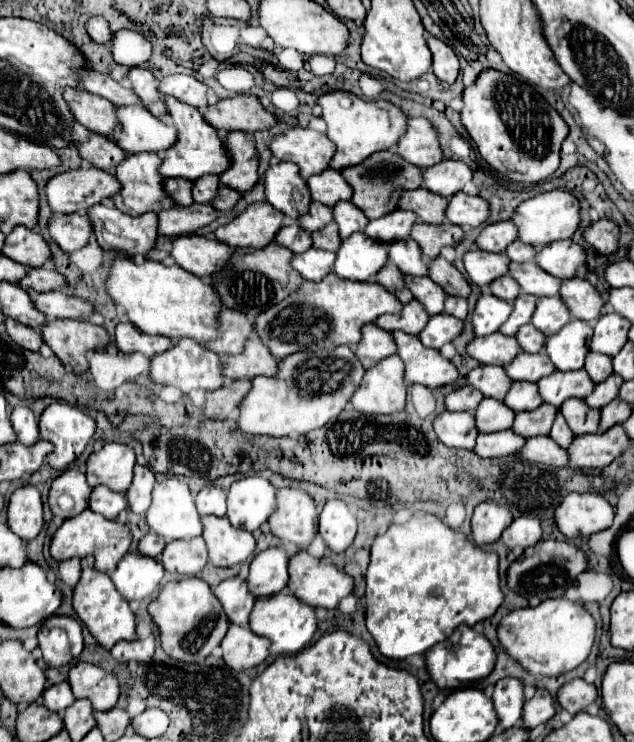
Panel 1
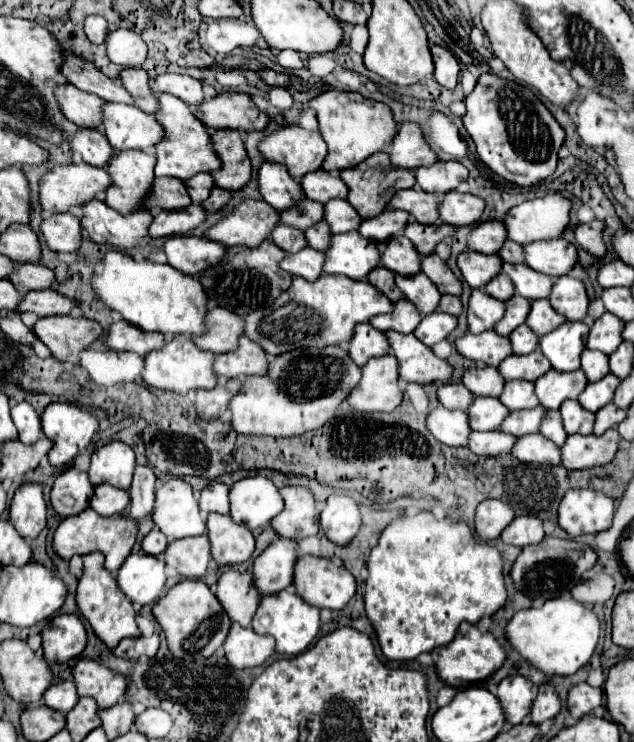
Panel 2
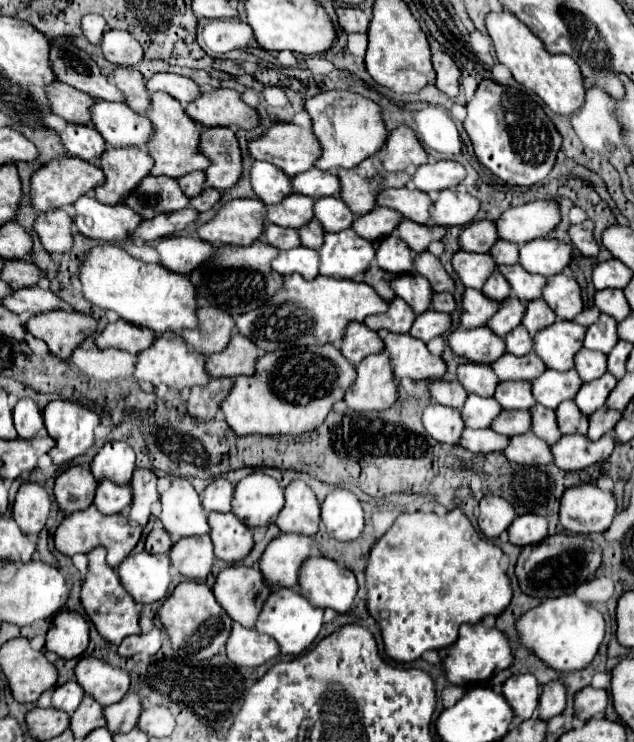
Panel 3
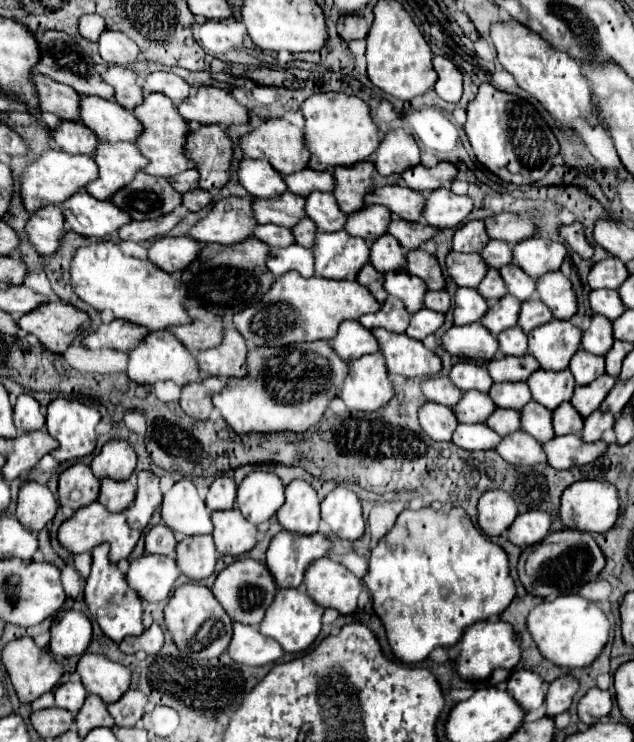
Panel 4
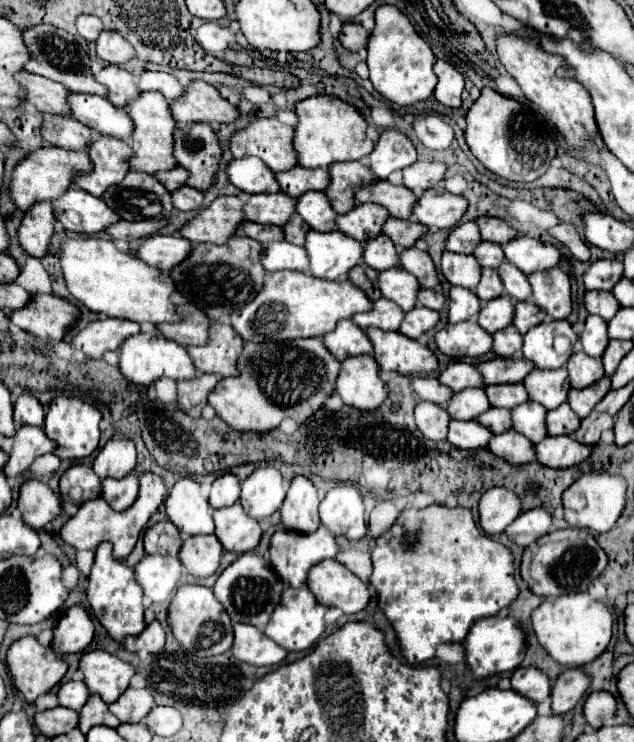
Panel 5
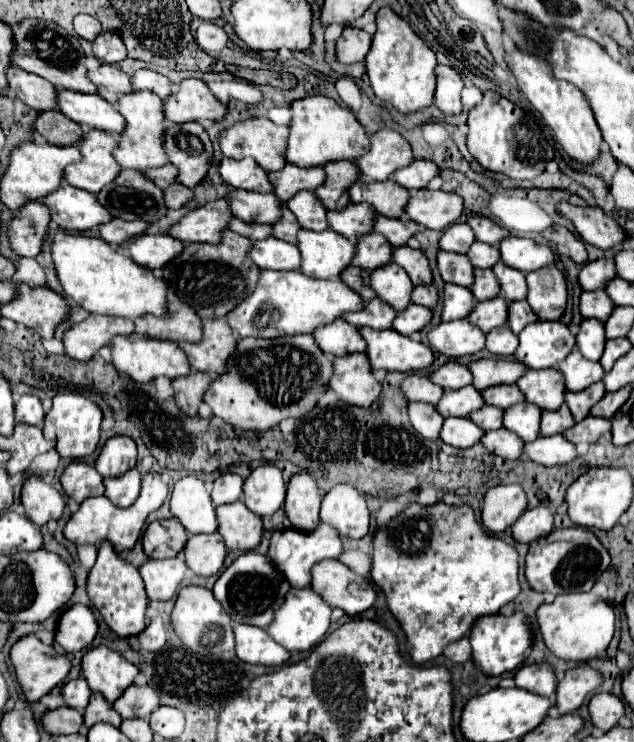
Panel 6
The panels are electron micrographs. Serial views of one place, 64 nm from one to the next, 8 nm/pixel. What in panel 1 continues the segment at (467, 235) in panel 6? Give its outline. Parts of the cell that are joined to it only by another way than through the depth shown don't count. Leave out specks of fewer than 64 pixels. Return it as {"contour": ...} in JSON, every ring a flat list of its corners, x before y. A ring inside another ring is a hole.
{"contour":[[506,220,506,222,486,224,476,244,480,250,486,250,486,252,504,252,508,244,512,244,516,238,518,238,516,226,510,220]]}

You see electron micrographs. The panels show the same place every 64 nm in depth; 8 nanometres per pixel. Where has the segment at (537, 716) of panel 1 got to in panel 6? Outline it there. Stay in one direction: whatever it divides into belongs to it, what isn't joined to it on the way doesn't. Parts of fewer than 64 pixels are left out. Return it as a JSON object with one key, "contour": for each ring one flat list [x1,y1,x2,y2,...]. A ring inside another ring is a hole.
{"contour":[[580,664,572,670,566,670,564,678,556,686,556,708,560,714,574,712,584,698,594,692,602,682,598,670,590,668,588,664]]}

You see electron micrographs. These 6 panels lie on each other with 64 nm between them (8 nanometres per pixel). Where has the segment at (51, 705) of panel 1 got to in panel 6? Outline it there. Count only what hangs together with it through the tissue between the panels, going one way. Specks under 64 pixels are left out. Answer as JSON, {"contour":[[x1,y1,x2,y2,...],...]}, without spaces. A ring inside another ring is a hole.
{"contour":[[78,678,78,680,72,680,72,682,66,682,62,686,62,698,66,702,66,706,70,708,76,708,76,710,82,710,88,706,88,698,90,698,90,688,86,684,86,680]]}

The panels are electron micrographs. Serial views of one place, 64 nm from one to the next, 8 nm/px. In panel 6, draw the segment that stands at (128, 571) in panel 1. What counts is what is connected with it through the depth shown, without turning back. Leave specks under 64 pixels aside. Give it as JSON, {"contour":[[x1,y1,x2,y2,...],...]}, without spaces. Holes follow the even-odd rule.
{"contour":[[176,556,166,560,148,560,138,570,150,600,172,600,186,574,186,564,184,556]]}

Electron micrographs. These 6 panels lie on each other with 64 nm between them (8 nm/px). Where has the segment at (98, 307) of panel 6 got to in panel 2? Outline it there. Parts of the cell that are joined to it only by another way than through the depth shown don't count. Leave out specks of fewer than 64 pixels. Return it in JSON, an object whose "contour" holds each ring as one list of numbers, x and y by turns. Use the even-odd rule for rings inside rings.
{"contour":[[110,250,92,276,92,288,112,310,120,312,124,320,140,330,160,332,168,338,174,334,202,336,206,332,204,318,208,312,208,294,200,280,170,264,156,264,150,260,136,262,124,252]]}

